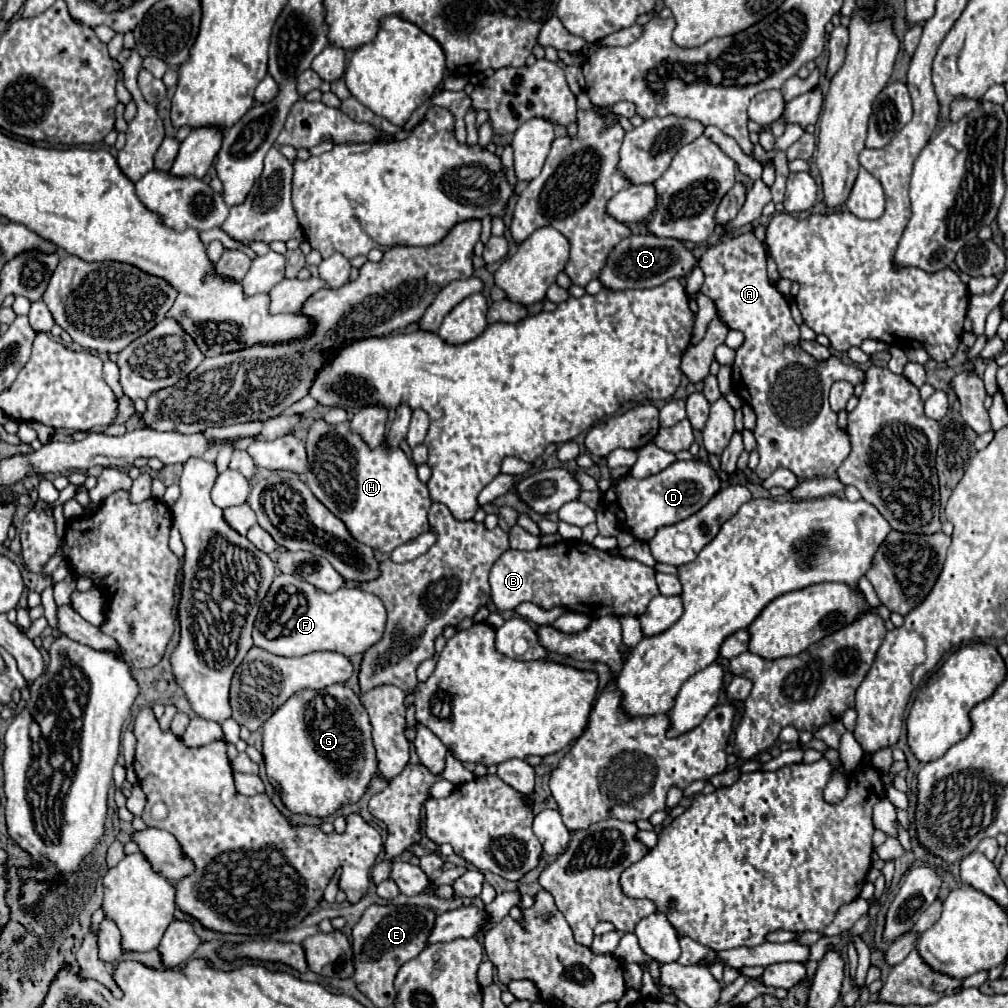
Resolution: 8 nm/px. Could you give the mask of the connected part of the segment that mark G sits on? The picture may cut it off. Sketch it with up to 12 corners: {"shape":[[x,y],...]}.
{"shape":[[351,688],[303,690],[263,724],[267,780],[327,818],[377,772]]}

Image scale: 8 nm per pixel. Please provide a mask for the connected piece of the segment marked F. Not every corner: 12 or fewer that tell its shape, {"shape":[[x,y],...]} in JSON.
{"shape":[[279,574],[253,644],[349,658],[381,640],[385,606]]}

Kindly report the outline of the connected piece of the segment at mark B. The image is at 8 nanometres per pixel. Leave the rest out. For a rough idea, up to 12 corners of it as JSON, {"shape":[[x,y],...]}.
{"shape":[[563,540],[507,550],[489,582],[499,612],[559,604],[641,616],[653,568]]}

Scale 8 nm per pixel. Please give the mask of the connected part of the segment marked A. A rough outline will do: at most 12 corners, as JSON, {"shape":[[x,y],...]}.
{"shape":[[753,232],[699,258],[743,332],[733,390],[757,414],[757,476],[835,476],[849,456],[829,388],[857,366],[799,346]]}

